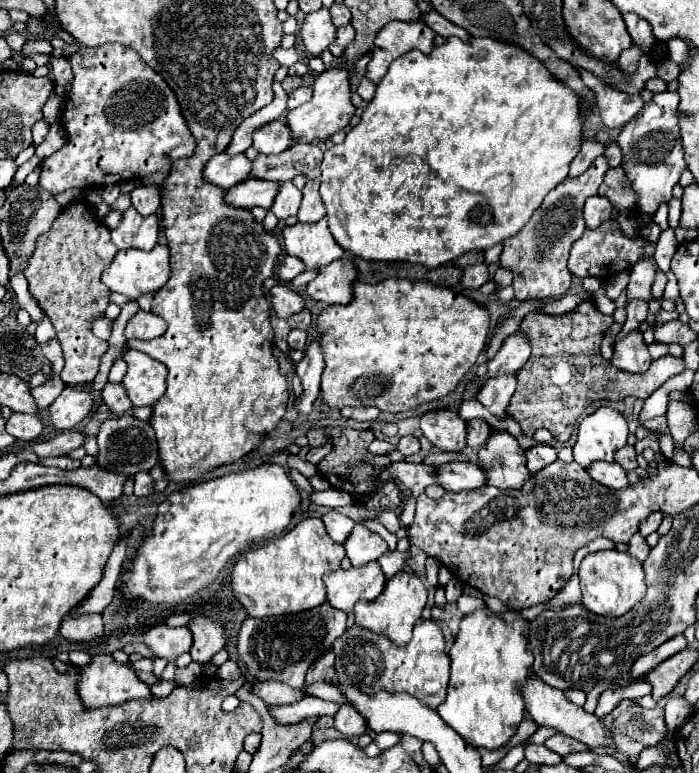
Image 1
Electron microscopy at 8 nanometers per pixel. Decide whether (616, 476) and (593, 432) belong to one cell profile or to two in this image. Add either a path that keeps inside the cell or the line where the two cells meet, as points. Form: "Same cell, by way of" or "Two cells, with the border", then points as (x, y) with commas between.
Two cells, with the border (585, 468), (588, 468), (594, 461), (615, 462)

